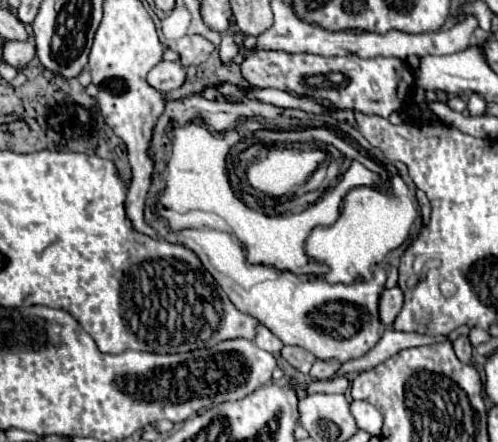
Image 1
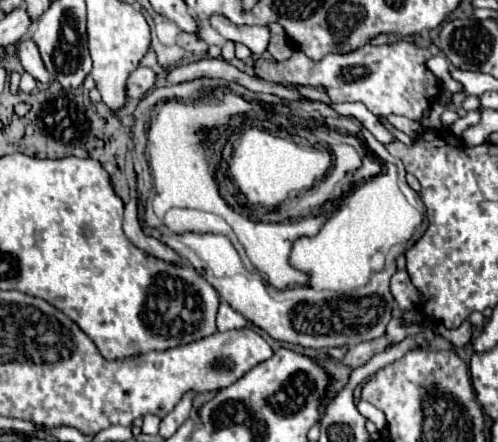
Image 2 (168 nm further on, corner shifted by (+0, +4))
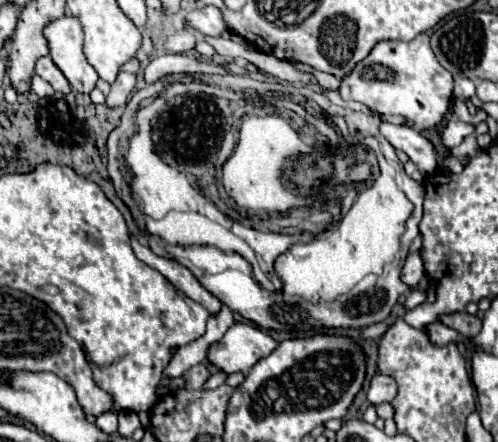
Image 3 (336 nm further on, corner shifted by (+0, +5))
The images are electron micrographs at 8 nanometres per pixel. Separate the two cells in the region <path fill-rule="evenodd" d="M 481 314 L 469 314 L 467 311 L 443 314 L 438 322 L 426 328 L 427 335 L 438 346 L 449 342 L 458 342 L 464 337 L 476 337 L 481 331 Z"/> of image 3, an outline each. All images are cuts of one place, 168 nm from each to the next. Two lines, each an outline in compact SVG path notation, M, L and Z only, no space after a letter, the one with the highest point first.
M467 311L452 312L452 314L443 314L439 321L464 337L476 337L481 331L482 317L481 314L469 314Z
M440 321L434 322L426 328L427 335L430 336L430 339L438 346L446 345L449 342L458 342L463 337L457 333L454 328L449 328L442 324Z

